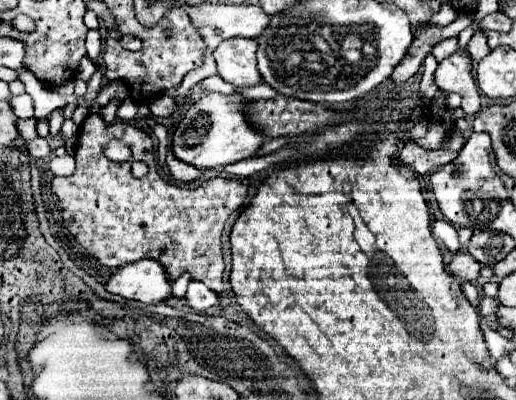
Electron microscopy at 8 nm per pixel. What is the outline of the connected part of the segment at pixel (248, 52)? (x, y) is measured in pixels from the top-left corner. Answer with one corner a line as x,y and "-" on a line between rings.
228,39
214,49
214,59
218,65
218,75
232,83
234,89
254,87
262,83
258,61
256,61
256,41
254,39

